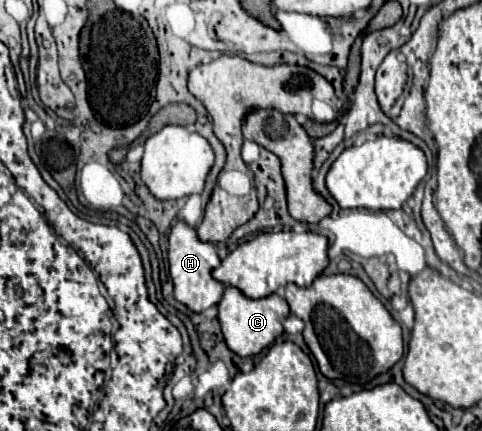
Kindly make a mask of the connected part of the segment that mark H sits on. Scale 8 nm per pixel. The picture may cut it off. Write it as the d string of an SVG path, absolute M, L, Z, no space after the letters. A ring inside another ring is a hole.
M184 221L176 223L170 231L170 247L168 247L168 261L170 261L170 277L174 283L174 299L184 303L194 313L202 313L208 307L216 305L222 299L224 285L212 279L212 269L220 265L216 245L214 243L202 243L196 235L194 227L188 227Z

